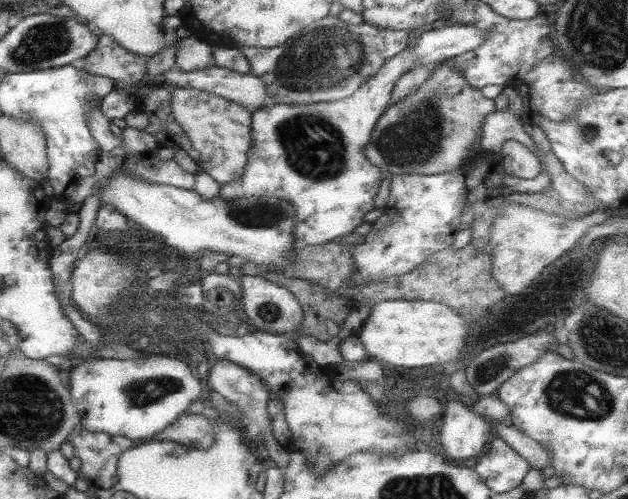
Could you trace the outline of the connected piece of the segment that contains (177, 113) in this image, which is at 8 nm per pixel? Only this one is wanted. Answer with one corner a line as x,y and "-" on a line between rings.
177,87
171,89
169,106
172,118
198,153
200,168
206,172
207,179
216,187
238,181
250,150
249,109
208,92

